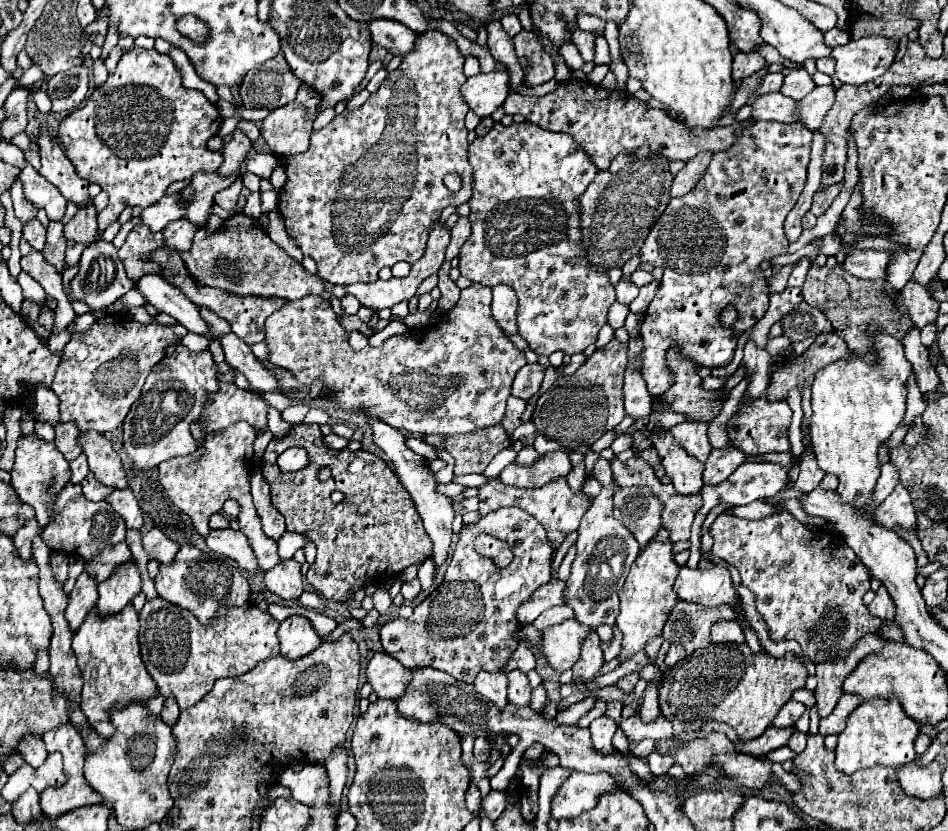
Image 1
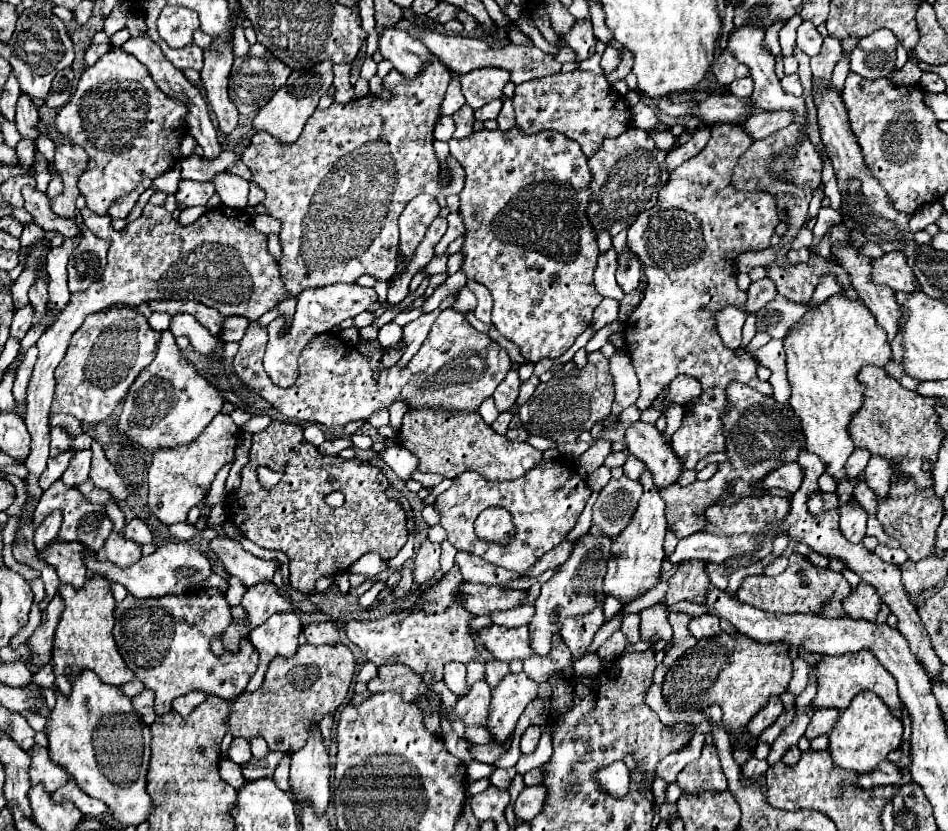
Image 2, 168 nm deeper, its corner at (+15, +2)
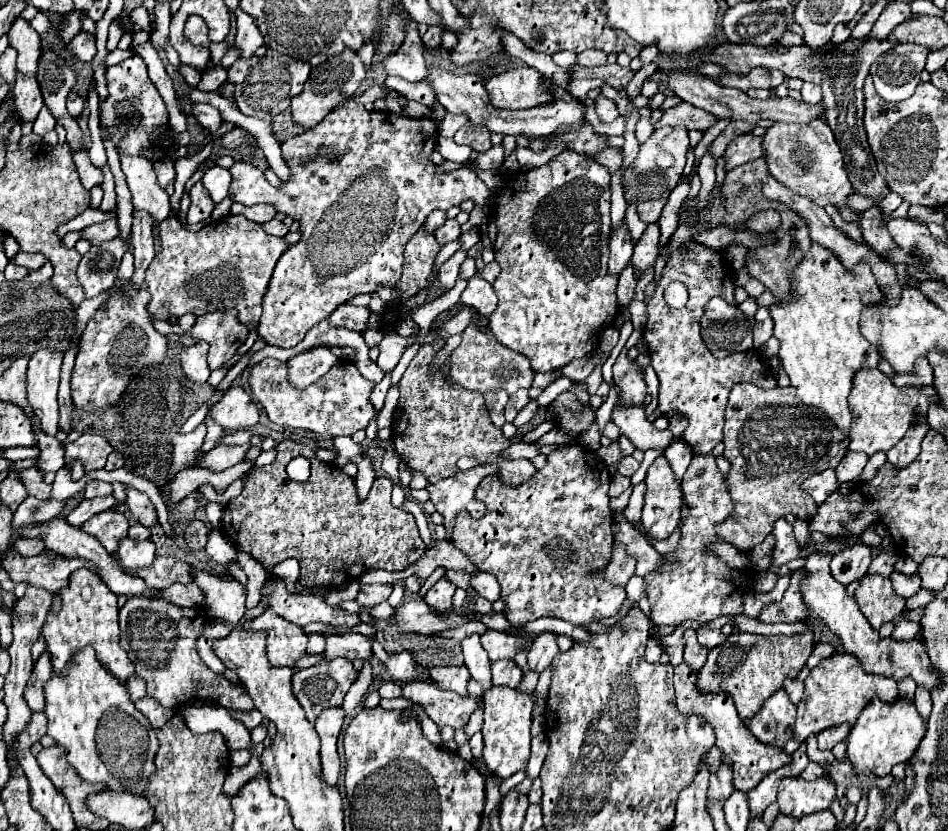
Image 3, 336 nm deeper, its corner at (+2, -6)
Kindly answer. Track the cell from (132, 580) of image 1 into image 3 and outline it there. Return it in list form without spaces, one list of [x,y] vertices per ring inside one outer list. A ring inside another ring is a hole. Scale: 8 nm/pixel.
[[[128,537],[120,541],[116,555],[118,555],[120,565],[128,571],[150,567],[156,559],[152,541],[130,541]]]

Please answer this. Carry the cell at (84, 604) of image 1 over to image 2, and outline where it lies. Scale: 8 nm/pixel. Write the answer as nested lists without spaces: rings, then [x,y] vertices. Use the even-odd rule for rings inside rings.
[[[55,595],[53,601],[47,605],[45,613],[41,615],[41,625],[35,629],[35,633],[29,637],[27,647],[31,651],[31,673],[37,673],[43,665],[47,665],[51,661],[51,647],[53,647],[53,633],[57,629],[57,621],[59,621],[59,613],[61,613],[63,605],[61,599]]]

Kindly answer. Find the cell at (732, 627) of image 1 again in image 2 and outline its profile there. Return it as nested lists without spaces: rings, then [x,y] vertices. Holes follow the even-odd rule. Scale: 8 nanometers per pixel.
[[[701,615],[701,617],[697,617],[697,619],[691,619],[691,623],[689,623],[689,631],[693,633],[695,639],[713,637],[713,635],[721,633],[719,617],[717,617],[717,615]]]

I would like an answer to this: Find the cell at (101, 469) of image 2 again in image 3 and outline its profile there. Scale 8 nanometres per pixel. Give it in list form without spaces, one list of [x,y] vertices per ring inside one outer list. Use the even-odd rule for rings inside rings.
[[[124,485],[124,491],[126,491],[126,505],[128,505],[132,517],[142,525],[152,527],[158,521],[158,517],[156,517],[156,509],[154,509],[152,501],[148,499],[148,495],[140,493],[138,489],[134,489],[130,485]]]

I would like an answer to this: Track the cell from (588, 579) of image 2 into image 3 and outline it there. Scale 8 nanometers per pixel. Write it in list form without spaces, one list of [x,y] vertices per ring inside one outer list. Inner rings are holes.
[[[544,631],[536,635],[530,651],[528,651],[528,665],[532,671],[542,671],[550,665],[550,661],[558,655],[558,633]]]

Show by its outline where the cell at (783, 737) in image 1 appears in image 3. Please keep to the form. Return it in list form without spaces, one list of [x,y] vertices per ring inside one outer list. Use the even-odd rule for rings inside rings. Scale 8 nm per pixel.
[[[836,653],[828,659],[824,659],[818,667],[810,671],[810,677],[804,681],[804,697],[798,703],[798,717],[794,727],[794,739],[806,741],[806,737],[816,735],[828,727],[850,723],[854,725],[862,709],[872,701],[874,697],[882,699],[884,703],[894,703],[900,697],[898,683],[890,677],[878,677],[874,673],[866,673],[862,669],[862,663],[852,653]]]

